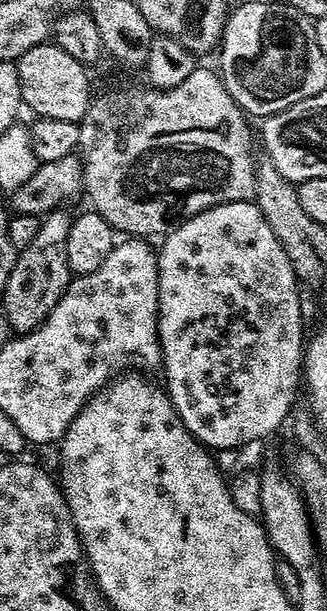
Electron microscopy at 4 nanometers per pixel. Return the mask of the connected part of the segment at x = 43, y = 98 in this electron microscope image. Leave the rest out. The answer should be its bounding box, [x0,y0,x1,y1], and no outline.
[17,43,92,122]

